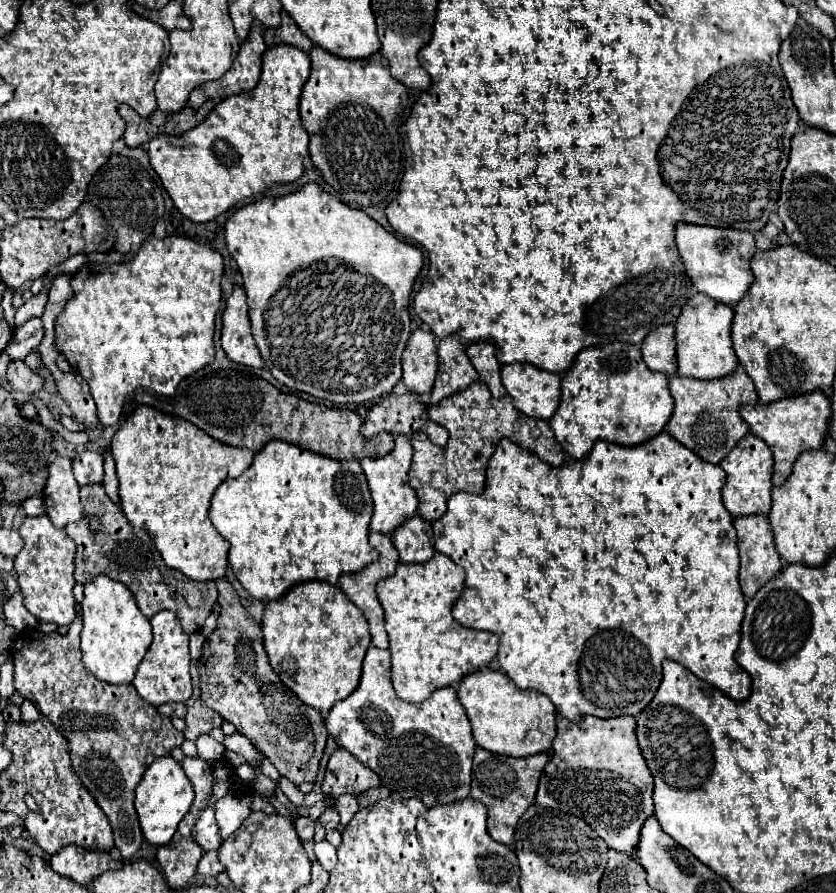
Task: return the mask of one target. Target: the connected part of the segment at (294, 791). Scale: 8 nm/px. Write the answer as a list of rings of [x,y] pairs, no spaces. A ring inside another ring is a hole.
[[[281,778],[279,780],[279,786],[281,786],[281,790],[283,790],[283,794],[295,805],[299,806],[304,800],[304,794],[299,792],[299,788],[293,784],[293,782],[289,782],[289,780],[285,780],[285,778]]]

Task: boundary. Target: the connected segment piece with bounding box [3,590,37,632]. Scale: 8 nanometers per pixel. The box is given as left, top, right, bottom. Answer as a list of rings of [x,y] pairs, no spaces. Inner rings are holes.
[[[19,590],[5,602],[3,614],[5,614],[7,624],[15,626],[19,632],[37,626],[37,618],[23,606],[23,596],[21,596]]]

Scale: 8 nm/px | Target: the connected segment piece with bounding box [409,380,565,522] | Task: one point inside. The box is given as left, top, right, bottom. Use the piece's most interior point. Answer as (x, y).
(476, 421)

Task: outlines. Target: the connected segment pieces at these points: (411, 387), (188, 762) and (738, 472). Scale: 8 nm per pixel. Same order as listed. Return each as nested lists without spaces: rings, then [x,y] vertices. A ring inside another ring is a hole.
[[[417,328],[415,332],[411,332],[401,362],[403,382],[407,390],[419,396],[429,394],[439,368],[435,336],[425,328]]]
[[[185,756],[181,762],[185,774],[189,776],[193,788],[195,788],[195,806],[201,810],[209,804],[211,790],[213,790],[213,774],[211,774],[211,764],[199,756]]]
[[[747,434],[745,438],[741,438],[737,442],[733,452],[729,452],[729,456],[725,456],[725,460],[721,460],[719,466],[727,474],[727,482],[723,486],[723,502],[725,502],[725,508],[731,512],[731,516],[767,514],[771,510],[773,454],[761,438]]]

